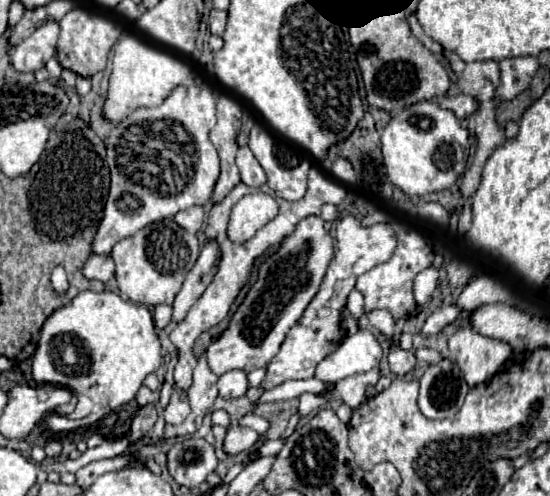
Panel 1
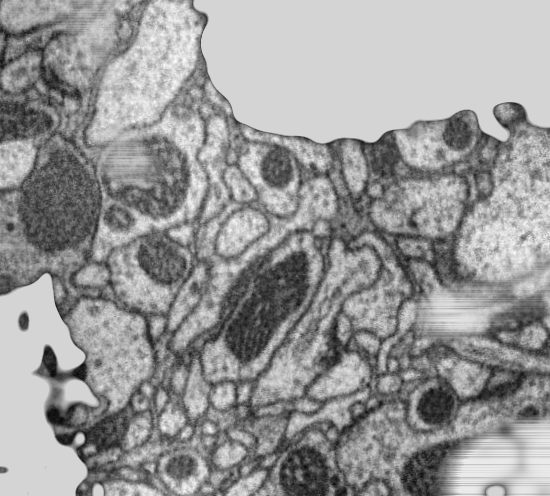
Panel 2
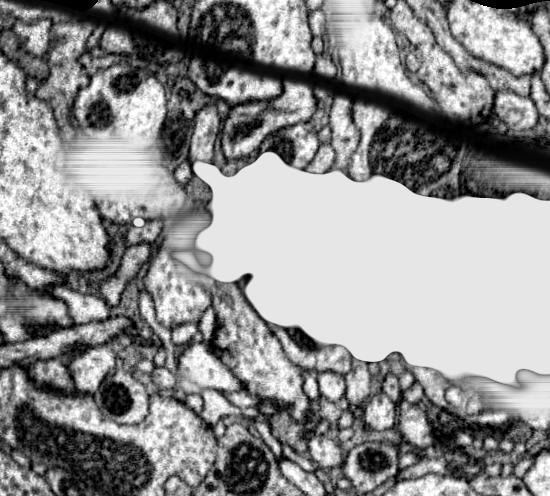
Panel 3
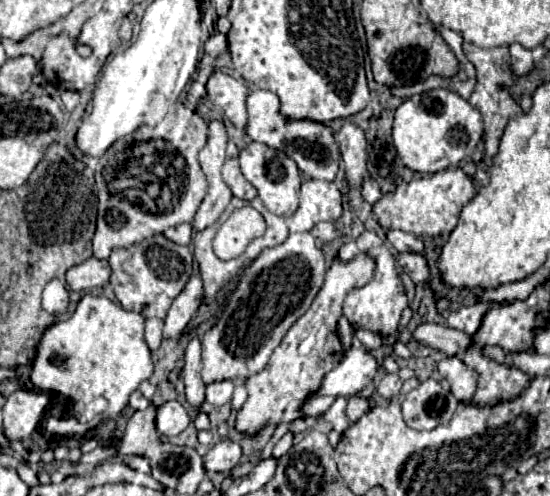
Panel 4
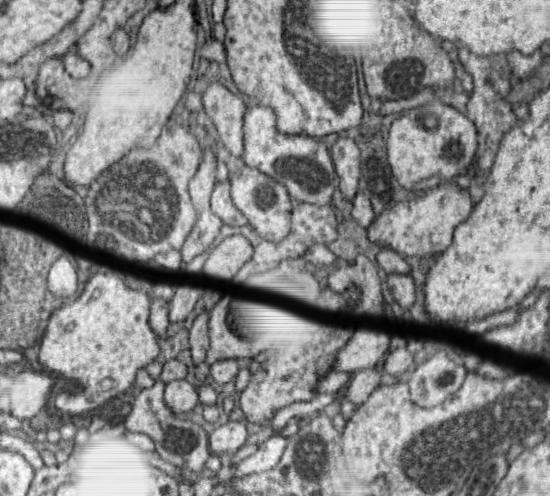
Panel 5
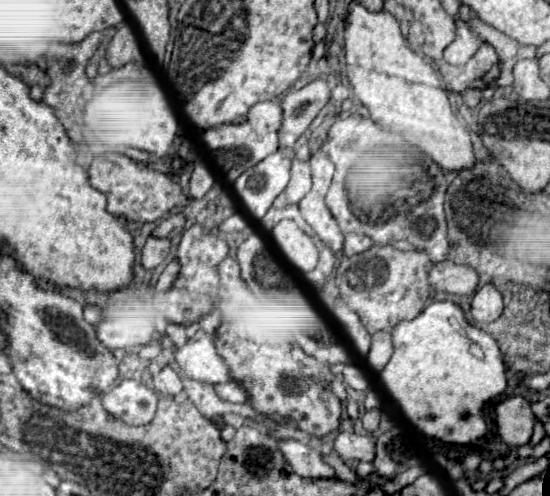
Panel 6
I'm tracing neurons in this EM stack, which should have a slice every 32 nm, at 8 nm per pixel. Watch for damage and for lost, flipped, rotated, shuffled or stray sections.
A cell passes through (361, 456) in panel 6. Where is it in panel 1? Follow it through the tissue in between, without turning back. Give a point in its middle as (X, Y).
(238, 439)

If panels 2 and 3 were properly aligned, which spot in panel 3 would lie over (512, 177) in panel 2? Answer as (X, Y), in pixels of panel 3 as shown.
(43, 161)

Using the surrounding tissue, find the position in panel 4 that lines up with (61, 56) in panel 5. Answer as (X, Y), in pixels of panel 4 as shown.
(68, 37)

